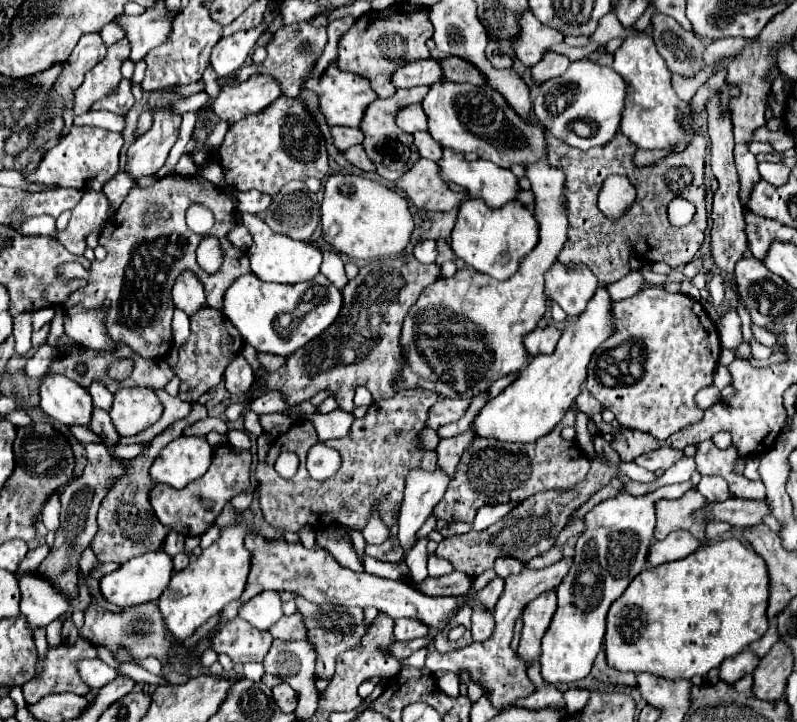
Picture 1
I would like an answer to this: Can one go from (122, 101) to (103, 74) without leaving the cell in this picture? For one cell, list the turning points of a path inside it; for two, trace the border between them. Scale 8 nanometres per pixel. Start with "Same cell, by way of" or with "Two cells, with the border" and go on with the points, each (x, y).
Two cells, with the border (90, 111), (91, 106), (95, 102), (116, 93), (121, 80), (124, 78)

